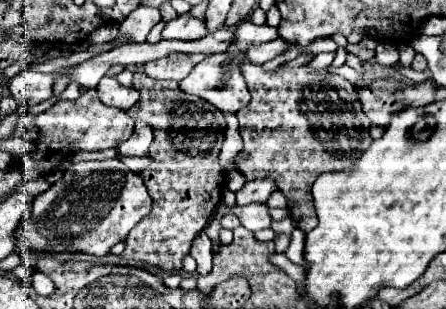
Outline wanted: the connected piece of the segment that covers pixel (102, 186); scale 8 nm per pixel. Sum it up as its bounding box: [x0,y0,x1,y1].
[20,158,152,254]

